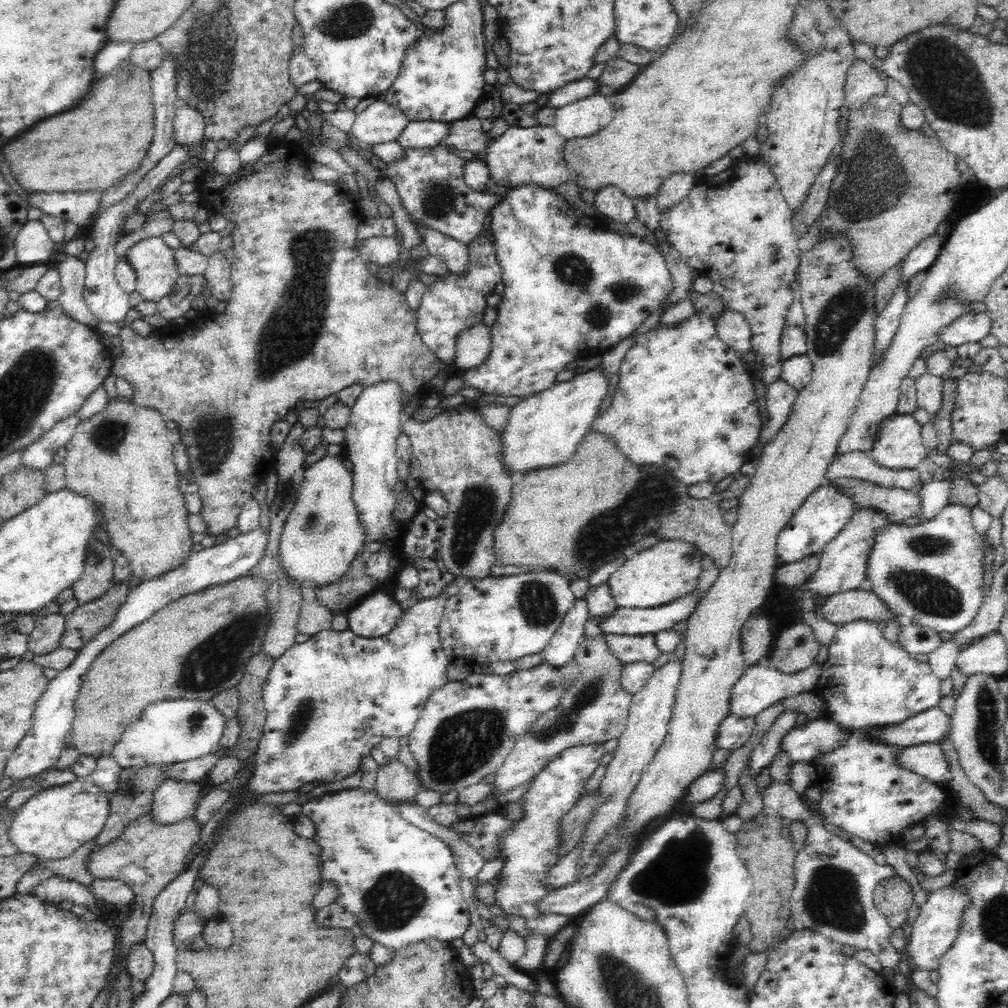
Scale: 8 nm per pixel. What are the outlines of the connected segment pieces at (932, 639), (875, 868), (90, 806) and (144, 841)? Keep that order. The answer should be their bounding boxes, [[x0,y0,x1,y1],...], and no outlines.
[[899,625,943,656],[761,780,912,992],[8,778,110,860],[87,815,202,958]]

